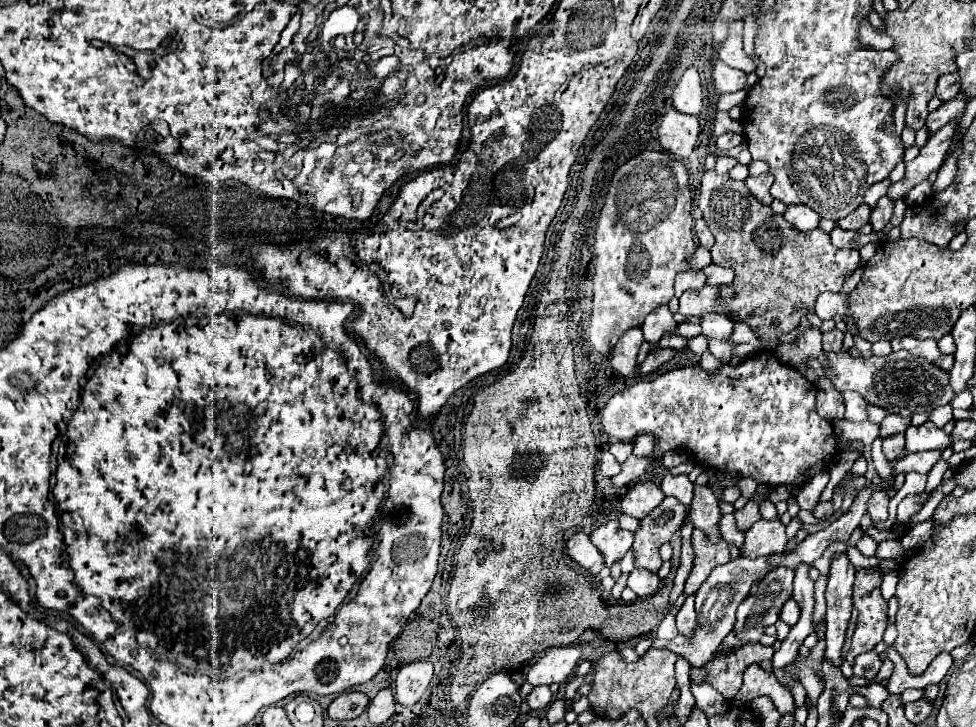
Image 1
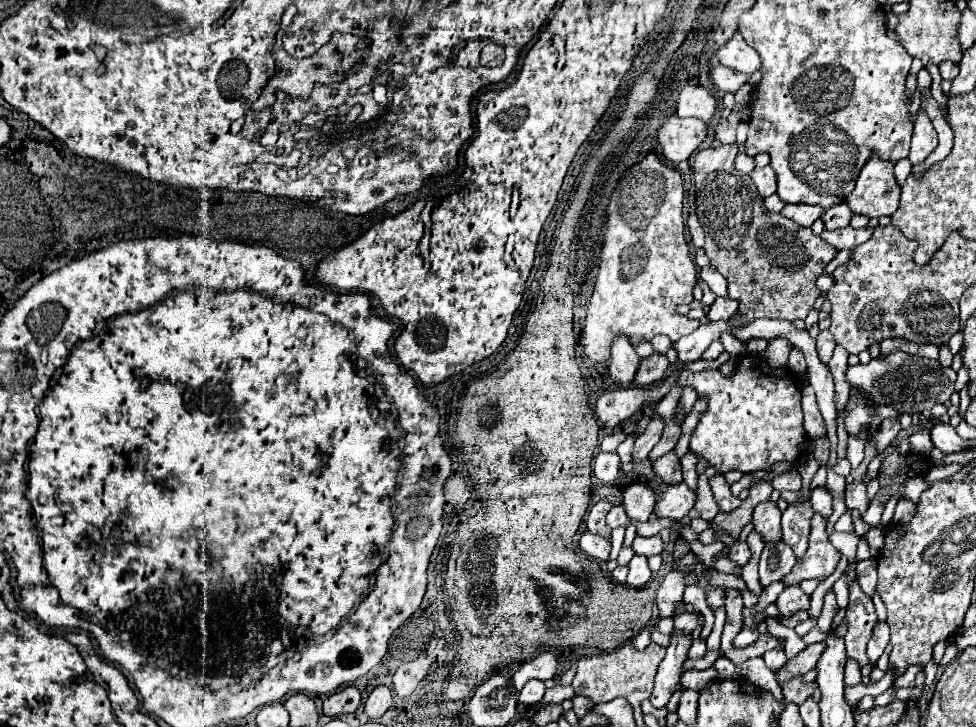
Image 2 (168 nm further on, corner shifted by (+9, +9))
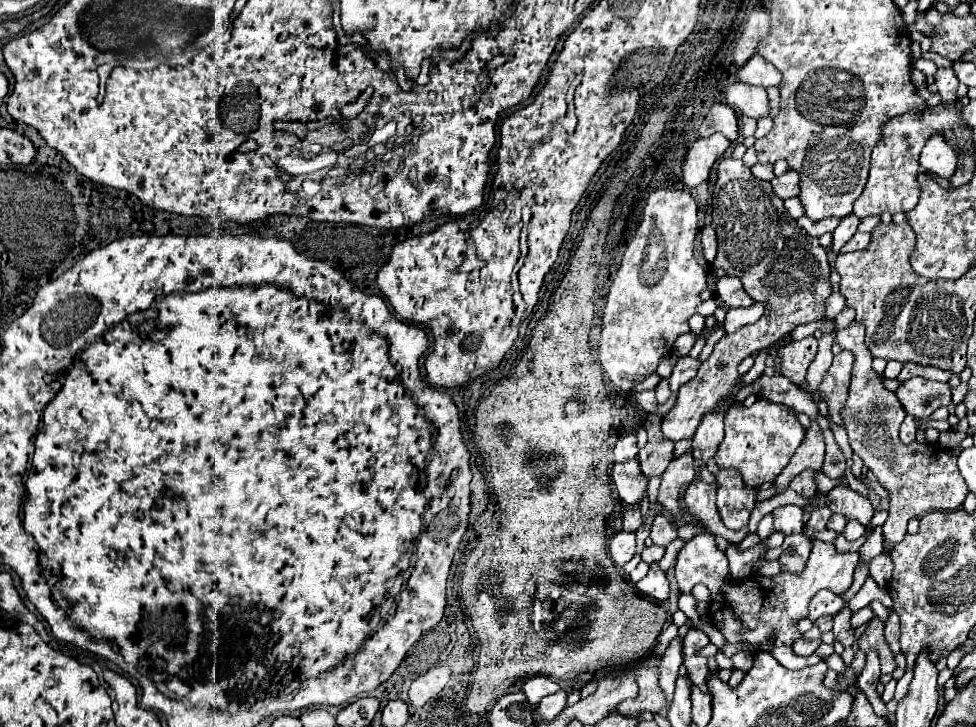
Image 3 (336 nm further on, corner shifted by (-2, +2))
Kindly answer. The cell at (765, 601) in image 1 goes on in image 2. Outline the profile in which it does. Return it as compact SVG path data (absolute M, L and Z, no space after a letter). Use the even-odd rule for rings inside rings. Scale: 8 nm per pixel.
M766 542L764 552L760 556L760 582L766 588L772 582L782 580L796 564L796 556L792 548L784 542Z

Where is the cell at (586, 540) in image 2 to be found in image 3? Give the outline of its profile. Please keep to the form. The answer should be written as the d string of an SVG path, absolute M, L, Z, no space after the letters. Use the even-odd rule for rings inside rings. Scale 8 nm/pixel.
M617 533L607 545L607 551L617 567L623 567L635 555L635 533Z

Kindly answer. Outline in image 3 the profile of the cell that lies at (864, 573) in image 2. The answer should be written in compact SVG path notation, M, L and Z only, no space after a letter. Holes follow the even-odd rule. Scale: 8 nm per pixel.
M889 611L889 619L885 621L885 641L893 653L899 653L899 617L895 611Z

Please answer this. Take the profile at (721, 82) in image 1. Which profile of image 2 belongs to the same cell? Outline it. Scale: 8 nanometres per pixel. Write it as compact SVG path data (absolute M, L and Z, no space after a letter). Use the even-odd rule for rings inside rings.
M718 66L712 70L712 82L714 86L720 90L720 92L732 92L736 94L750 78L746 74L740 74L740 72L734 72L726 66Z

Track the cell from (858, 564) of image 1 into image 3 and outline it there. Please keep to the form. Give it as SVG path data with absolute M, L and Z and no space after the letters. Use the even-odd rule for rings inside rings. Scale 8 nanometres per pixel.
M869 607L863 608L863 609L859 610L858 612L853 613L852 617L851 617L852 628L855 629L855 628L867 623L868 621L871 620L873 615L874 615L874 612Z

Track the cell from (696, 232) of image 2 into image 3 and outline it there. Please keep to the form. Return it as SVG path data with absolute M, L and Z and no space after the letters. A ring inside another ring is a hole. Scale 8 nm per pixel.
M711 225L701 229L701 243L703 243L703 255L709 263L713 263L715 259L715 251L717 251L717 239L715 239L715 229Z

